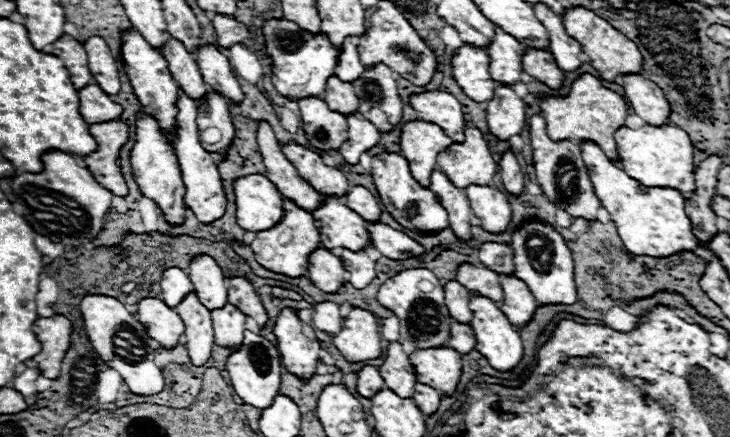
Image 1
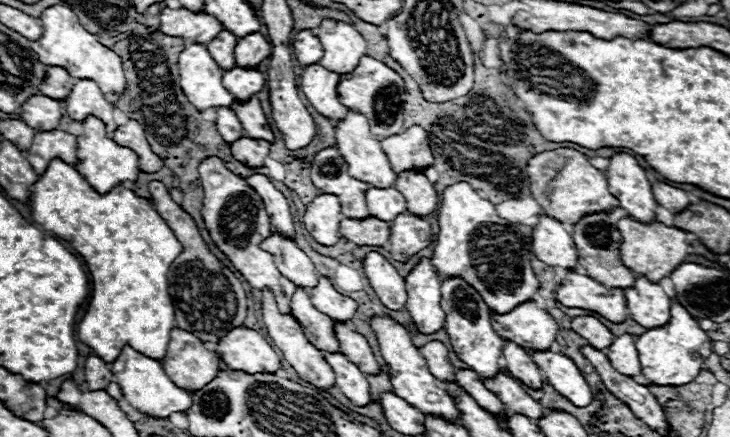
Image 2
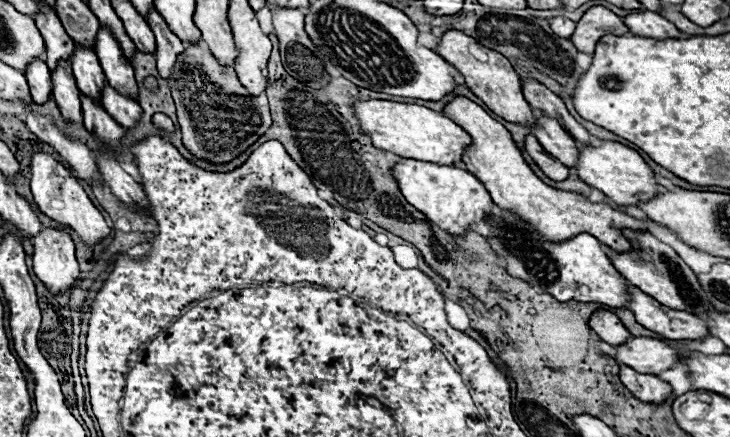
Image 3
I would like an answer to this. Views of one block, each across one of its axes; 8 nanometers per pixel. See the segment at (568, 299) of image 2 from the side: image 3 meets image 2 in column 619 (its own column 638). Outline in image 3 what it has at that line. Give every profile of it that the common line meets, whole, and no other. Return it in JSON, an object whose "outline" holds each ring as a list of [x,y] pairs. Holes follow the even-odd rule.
{"outline":[[[628,284],[628,310],[634,312],[638,324],[670,340],[700,340],[708,336],[708,326],[704,320],[690,312],[662,306],[632,284]]]}

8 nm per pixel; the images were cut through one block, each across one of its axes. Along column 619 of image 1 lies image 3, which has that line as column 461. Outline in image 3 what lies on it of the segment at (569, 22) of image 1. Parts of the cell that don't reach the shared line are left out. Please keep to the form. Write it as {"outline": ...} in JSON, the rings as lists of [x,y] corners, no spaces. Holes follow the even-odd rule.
{"outline":[[[446,30],[436,46],[436,52],[448,62],[452,64],[462,76],[466,86],[498,116],[502,116],[508,122],[516,122],[516,124],[526,124],[532,126],[532,108],[528,106],[528,102],[522,96],[522,82],[518,78],[518,74],[514,72],[512,64],[500,54],[494,52],[486,46],[482,46],[478,40],[474,40],[472,36],[460,32],[460,30]]]}

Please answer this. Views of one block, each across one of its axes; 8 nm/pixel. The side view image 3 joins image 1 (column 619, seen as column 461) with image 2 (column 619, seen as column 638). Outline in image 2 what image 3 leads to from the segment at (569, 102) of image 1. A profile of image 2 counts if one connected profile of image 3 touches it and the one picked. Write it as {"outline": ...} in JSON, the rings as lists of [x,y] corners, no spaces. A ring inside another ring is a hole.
{"outline":[[[622,218],[618,220],[616,228],[622,234],[622,260],[624,264],[628,264],[628,268],[632,268],[632,272],[646,276],[652,282],[658,282],[660,278],[668,276],[680,262],[684,262],[684,258],[690,252],[690,244],[688,244],[688,234],[680,228],[670,228],[664,226],[662,222],[650,222],[650,224],[642,224],[634,218]]]}

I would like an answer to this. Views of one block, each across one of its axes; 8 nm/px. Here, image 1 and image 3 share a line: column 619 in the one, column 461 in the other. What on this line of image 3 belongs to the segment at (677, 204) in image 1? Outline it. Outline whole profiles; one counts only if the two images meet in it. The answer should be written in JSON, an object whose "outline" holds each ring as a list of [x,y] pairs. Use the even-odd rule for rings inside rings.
{"outline":[[[400,158],[392,168],[392,176],[398,182],[398,188],[408,204],[418,208],[428,216],[428,220],[452,234],[464,234],[472,222],[482,222],[484,216],[492,210],[492,198],[488,190],[466,168]]]}

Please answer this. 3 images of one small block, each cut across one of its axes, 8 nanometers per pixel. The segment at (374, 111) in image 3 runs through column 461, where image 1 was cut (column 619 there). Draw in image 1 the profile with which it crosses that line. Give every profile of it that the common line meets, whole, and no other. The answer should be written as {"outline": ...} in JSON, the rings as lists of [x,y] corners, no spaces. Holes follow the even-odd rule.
{"outline":[[[644,124],[636,130],[622,126],[616,130],[614,136],[620,166],[624,168],[624,172],[628,172],[628,176],[648,186],[668,186],[680,192],[694,190],[694,146],[690,142],[690,136],[682,128],[676,128],[672,124]]]}

